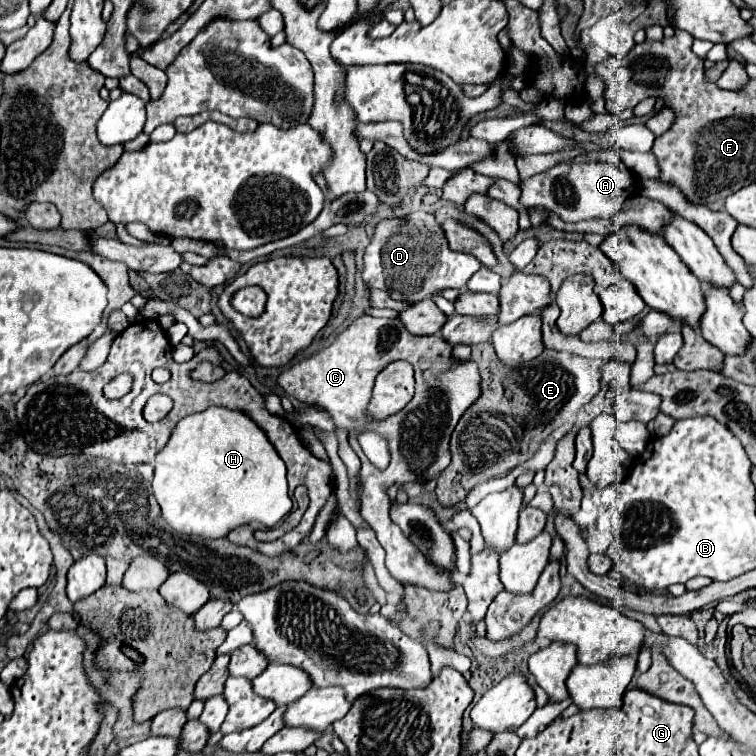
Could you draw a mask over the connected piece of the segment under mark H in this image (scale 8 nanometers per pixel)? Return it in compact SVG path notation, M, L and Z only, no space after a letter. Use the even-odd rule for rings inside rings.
M209 407L201 413L185 417L171 431L167 445L155 457L153 493L161 505L163 519L175 531L219 539L227 537L231 529L251 521L263 523L265 527L275 527L291 511L285 473L283 459L267 439L265 431L259 431L259 427L253 423L253 419L249 419L243 411Z

